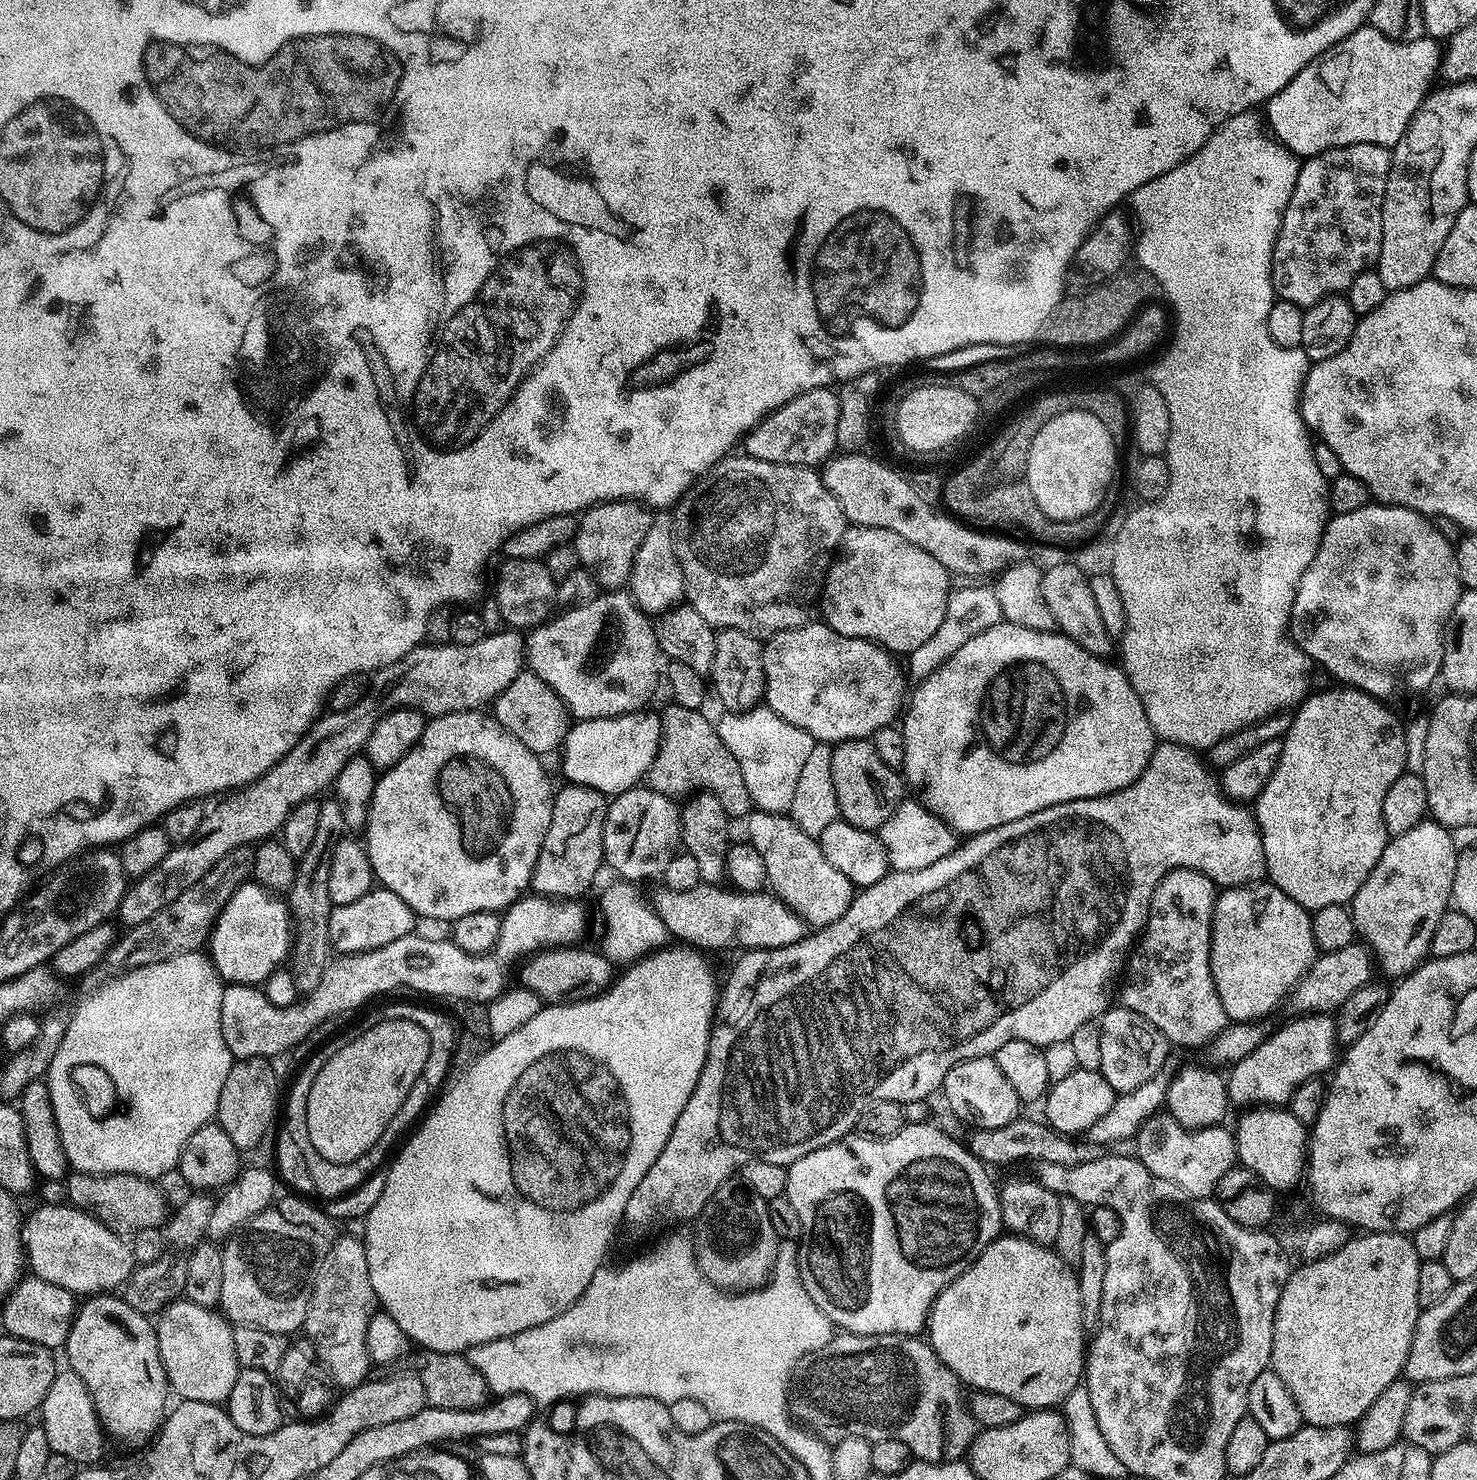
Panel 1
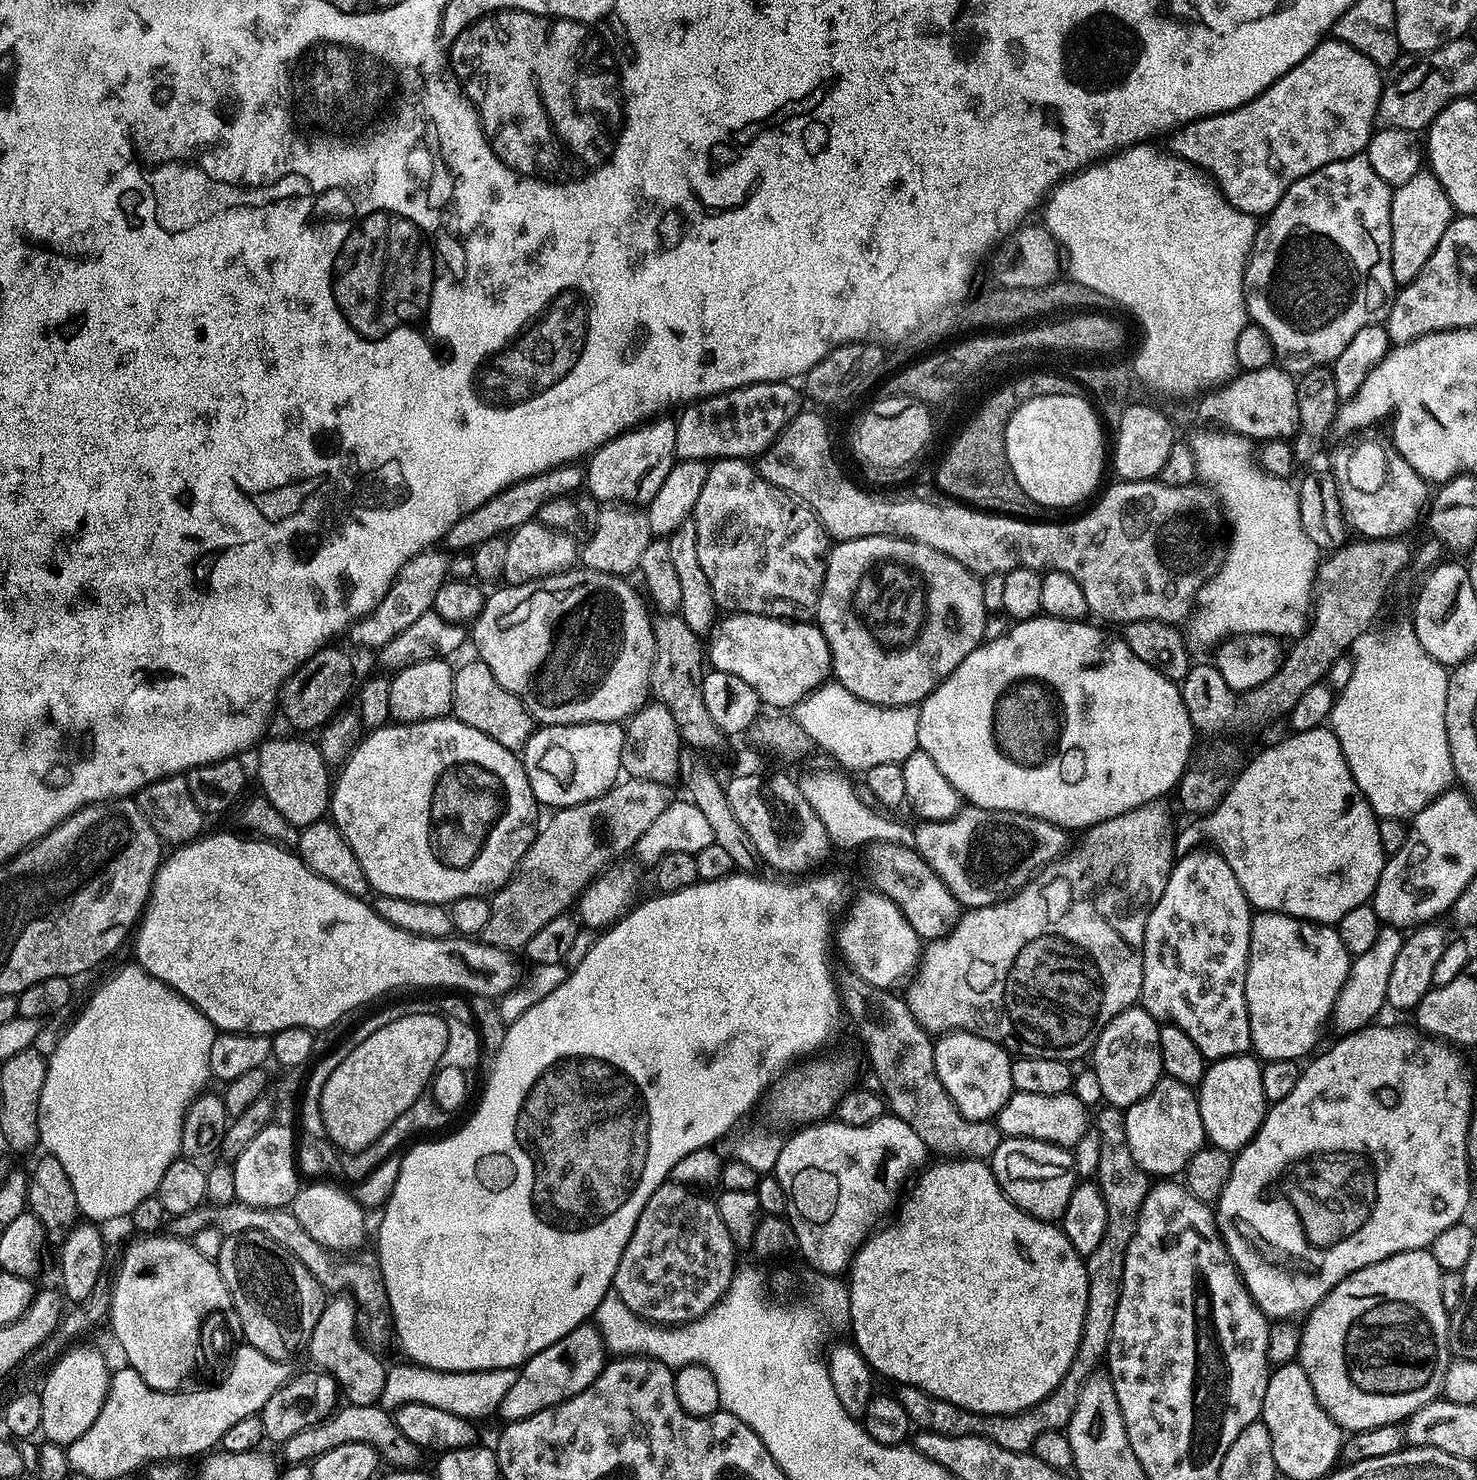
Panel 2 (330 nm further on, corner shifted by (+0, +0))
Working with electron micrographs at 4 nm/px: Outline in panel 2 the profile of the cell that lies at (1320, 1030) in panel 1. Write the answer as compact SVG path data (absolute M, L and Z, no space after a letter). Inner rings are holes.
M1381 926L1378 938L1374 938L1370 950L1366 954L1354 957L1348 967L1348 977L1338 994L1336 1004L1332 1007L1330 1024L1337 1028L1337 1033L1347 1034L1359 1032L1361 1028L1369 1027L1380 1011L1386 1008L1386 985L1390 982L1390 970L1394 970L1394 962L1398 958L1398 950L1402 950L1405 933L1399 928Z

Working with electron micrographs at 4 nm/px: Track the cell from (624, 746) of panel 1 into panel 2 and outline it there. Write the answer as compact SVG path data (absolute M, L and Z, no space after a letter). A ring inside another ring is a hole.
M550 724L533 731L522 750L522 759L530 790L537 805L549 804L549 809L569 808L582 802L590 802L602 793L609 792L622 772L620 759L624 745L624 728L614 724Z

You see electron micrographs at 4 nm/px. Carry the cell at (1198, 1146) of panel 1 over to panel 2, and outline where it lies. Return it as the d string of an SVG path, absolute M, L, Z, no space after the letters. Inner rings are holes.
M1161 1078L1146 1098L1126 1109L1124 1125L1134 1162L1152 1178L1172 1178L1175 1172L1183 1173L1190 1158L1206 1144L1197 1093L1177 1080Z

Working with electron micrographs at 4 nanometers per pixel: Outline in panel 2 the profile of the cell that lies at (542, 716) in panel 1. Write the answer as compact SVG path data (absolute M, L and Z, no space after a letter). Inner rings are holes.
M479 658L471 659L453 671L451 715L462 721L467 728L482 730L482 734L489 736L494 744L519 753L534 731L534 721L528 713L528 707L517 696L510 694L510 690L506 690L506 686L502 686L498 678L494 678L494 674L490 674L490 666L483 664Z

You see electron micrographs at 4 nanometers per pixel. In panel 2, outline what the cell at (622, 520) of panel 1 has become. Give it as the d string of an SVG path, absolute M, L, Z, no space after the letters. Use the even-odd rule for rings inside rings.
M656 418L608 440L586 460L586 488L597 501L647 505L676 463L676 420Z

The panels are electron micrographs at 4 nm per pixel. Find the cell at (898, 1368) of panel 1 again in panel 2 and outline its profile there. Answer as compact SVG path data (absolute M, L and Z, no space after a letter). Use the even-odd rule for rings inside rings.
M1104 1106L1099 1109L1100 1113L1095 1113L1094 1116L1094 1130L1098 1134L1098 1142L1102 1142L1102 1154L1098 1157L1098 1170L1096 1171L1096 1175L1094 1177L1095 1183L1100 1186L1100 1193L1102 1194L1102 1198L1106 1202L1106 1234L1102 1234L1102 1242L1098 1242L1098 1250L1094 1250L1090 1255L1086 1257L1086 1263L1088 1266L1088 1301L1086 1302L1086 1318L1082 1322L1082 1334L1080 1335L1080 1348L1076 1351L1076 1357L1074 1358L1074 1362L1070 1366L1070 1370L1066 1370L1066 1374L1062 1378L1062 1382L1058 1382L1058 1386L1053 1390L1046 1399L1040 1404L1037 1404L1034 1408L1027 1408L1025 1412L1015 1412L1014 1414L1006 1414L1005 1416L983 1416L982 1414L978 1414L977 1412L971 1412L970 1410L962 1410L962 1406L954 1406L950 1402L946 1402L942 1398L934 1398L930 1394L926 1394L926 1390L922 1390L921 1388L915 1388L914 1386L910 1386L909 1384L903 1385L899 1389L898 1399L902 1402L902 1406L906 1410L906 1414L911 1418L913 1425L917 1429L923 1430L925 1432L937 1432L938 1434L942 1434L943 1436L985 1436L987 1440L993 1440L995 1444L998 1446L1002 1446L1002 1450L1014 1450L1015 1452L1031 1452L1032 1447L1034 1446L1034 1438L1038 1438L1038 1434L1042 1434L1043 1432L1058 1432L1064 1429L1067 1429L1068 1423L1070 1422L1070 1418L1074 1414L1074 1406L1078 1404L1078 1394L1082 1390L1082 1386L1084 1385L1084 1380L1088 1376L1089 1372L1095 1371L1099 1364L1096 1364L1105 1359L1107 1350L1108 1350L1108 1335L1112 1333L1114 1330L1114 1310L1118 1306L1118 1298L1120 1297L1120 1279L1122 1278L1122 1270L1124 1269L1124 1262L1126 1260L1126 1250L1130 1246L1130 1238L1134 1236L1136 1233L1136 1218L1140 1213L1140 1206L1144 1199L1146 1198L1146 1194L1148 1193L1148 1189L1150 1187L1150 1177L1147 1172L1142 1171L1142 1169L1138 1166L1138 1162L1134 1162L1134 1154L1130 1154L1130 1146L1126 1142L1126 1126L1124 1125L1124 1112L1121 1109L1114 1108L1111 1106Z

